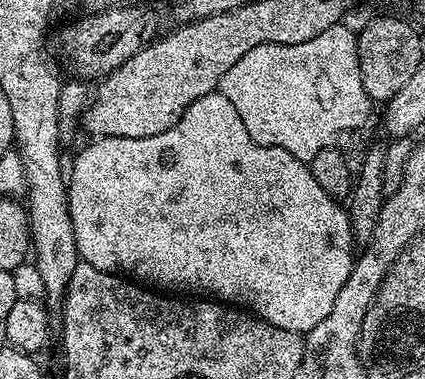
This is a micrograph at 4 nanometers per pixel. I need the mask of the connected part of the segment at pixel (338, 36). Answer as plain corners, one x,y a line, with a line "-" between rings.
342,22
333,24
331,28
324,30
324,34
316,34
316,38
308,38
308,42
300,42
299,44
261,44
256,46
256,50
248,50
248,54
244,54
244,58
237,60
228,69
228,74
224,74
224,78
220,78
217,91
222,92
224,98
228,98
228,102
232,102
232,106
236,106
236,114
240,114
240,122
244,122
248,134
255,142
283,148
288,150
288,154
292,154
296,159
309,162
318,151
331,147
337,141
334,139
341,132
350,132
353,128
360,127
369,118
372,102
368,98
368,94
364,90
364,82
360,78
358,38
355,29
345,28
344,25
345,23

